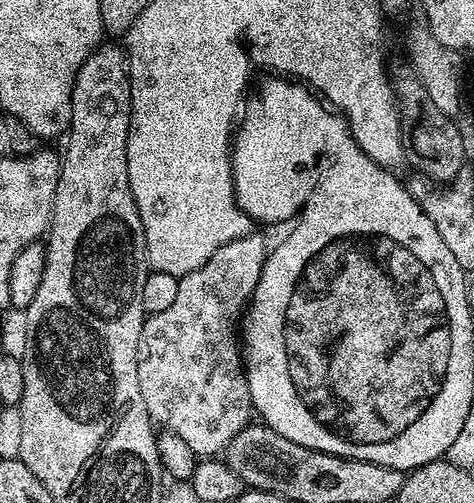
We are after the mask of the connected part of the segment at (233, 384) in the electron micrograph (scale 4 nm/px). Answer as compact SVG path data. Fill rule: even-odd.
M257 234L220 246L204 266L181 277L180 290L168 310L143 319L138 377L144 406L148 406L155 425L180 434L192 446L195 457L214 458L225 453L232 438L251 423L238 323L256 290L267 251L268 243Z

